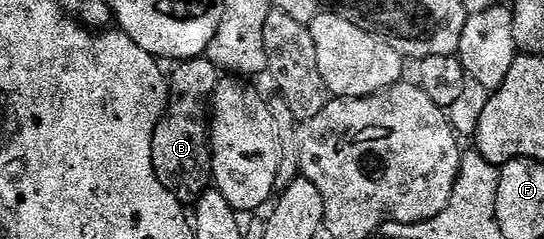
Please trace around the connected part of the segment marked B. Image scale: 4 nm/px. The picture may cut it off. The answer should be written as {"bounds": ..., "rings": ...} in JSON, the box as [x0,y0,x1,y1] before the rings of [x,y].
{"bounds":[151,58,219,206],"rings":[[[207,58],[195,60],[182,60],[177,68],[168,77],[169,81],[169,107],[160,122],[155,126],[155,134],[151,142],[151,162],[159,182],[166,188],[180,204],[186,206],[196,205],[197,199],[204,192],[210,191],[213,179],[213,149],[209,143],[209,130],[211,127],[211,101],[213,91],[219,79],[219,70]]]}

